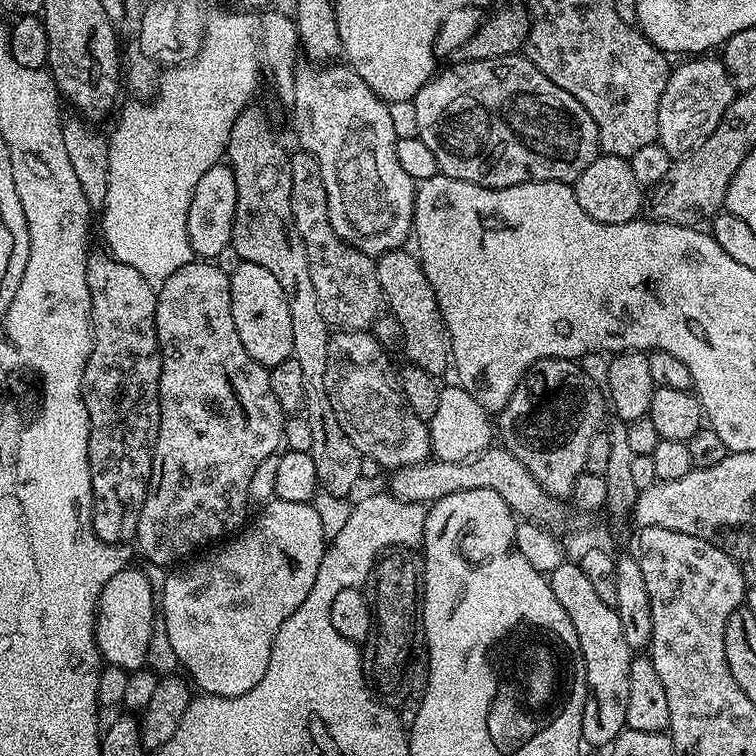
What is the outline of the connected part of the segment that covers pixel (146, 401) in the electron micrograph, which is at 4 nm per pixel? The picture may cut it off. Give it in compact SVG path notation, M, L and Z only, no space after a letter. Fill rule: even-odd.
M89 251L86 261L92 349L82 374L82 394L90 418L92 529L102 542L124 546L136 539L160 425L157 289L134 266L126 266L126 262L118 262L107 251L99 251Z

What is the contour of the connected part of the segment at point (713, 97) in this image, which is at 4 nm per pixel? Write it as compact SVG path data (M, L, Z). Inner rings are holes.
M708 54L701 55L699 58L688 58L685 64L680 64L671 69L666 82L666 90L662 90L662 102L658 106L658 142L674 158L687 156L688 153L702 143L722 122L724 112L731 104L733 98L738 94L738 89L733 84L730 74L726 70L723 59L716 58Z

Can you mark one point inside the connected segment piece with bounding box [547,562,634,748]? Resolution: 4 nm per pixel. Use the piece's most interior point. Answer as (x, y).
(607, 656)

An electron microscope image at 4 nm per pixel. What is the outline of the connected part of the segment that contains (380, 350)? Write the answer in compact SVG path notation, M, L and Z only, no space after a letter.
M333 331L328 342L326 394L330 398L330 406L334 406L334 414L338 414L338 422L342 422L342 430L346 430L346 438L350 438L354 446L358 446L360 455L370 455L379 462L381 469L395 470L423 464L429 459L432 443L427 423L421 416L414 414L414 410L406 402L397 373L392 373L392 364L388 361L388 356L389 353L379 344L371 331Z

